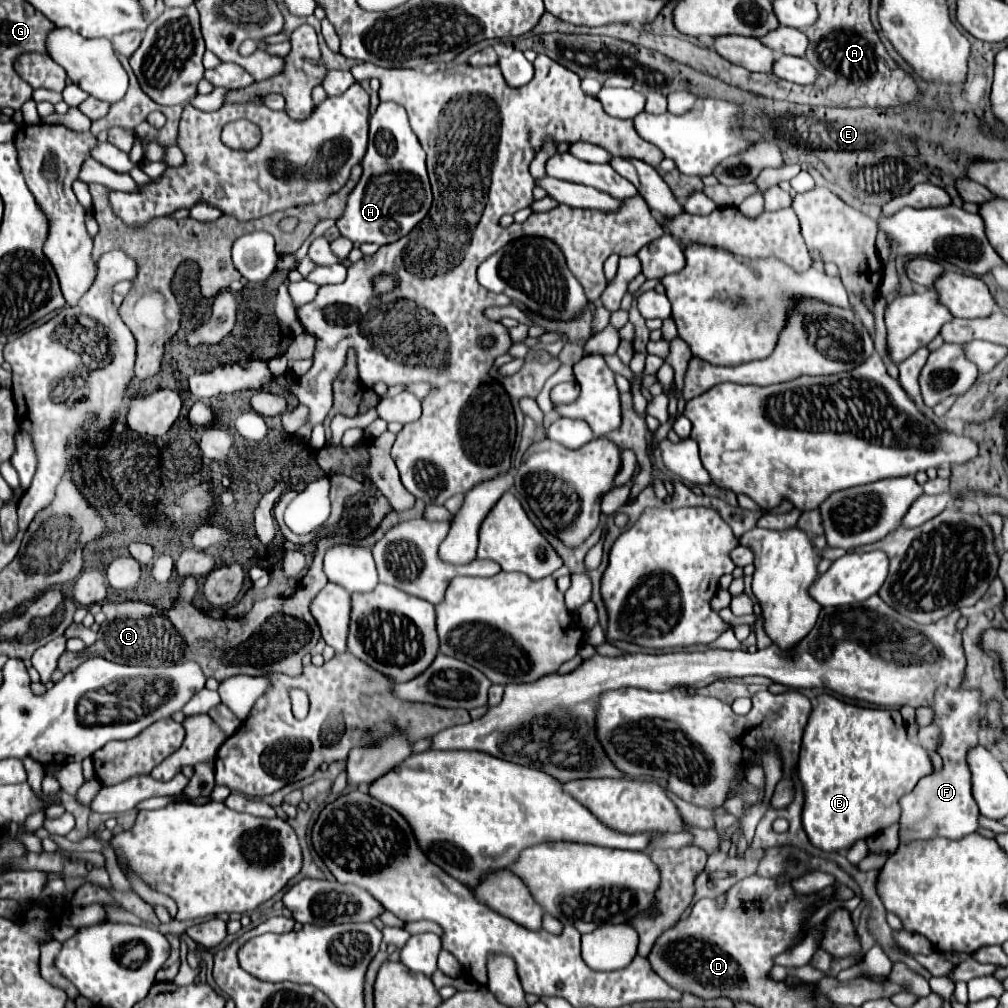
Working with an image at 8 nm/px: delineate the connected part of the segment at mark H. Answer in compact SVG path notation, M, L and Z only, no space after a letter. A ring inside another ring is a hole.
M381 102L371 116L369 148L363 158L363 176L349 196L343 216L337 220L341 236L351 242L373 242L379 246L391 244L407 236L429 212L433 194L425 168L425 152L413 134L403 106Z

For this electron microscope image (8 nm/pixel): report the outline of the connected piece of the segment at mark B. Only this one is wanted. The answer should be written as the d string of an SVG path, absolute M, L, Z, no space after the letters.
M819 694L799 754L799 780L805 788L803 828L811 844L825 852L847 850L855 840L899 822L899 798L931 770L927 750L905 736L899 710L861 708Z

